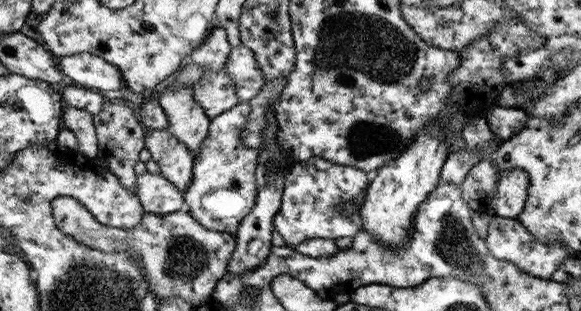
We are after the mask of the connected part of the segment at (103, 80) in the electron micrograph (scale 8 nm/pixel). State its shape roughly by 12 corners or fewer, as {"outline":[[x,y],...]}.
{"outline":[[78,53],[60,62],[75,85],[126,89],[121,68],[102,56]]}

